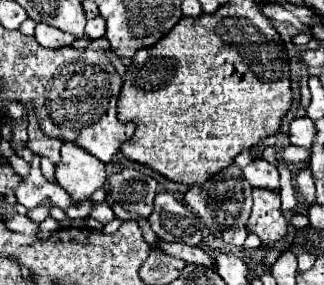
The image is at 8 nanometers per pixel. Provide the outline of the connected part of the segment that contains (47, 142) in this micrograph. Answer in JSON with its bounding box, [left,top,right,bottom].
[27,107,59,163]

